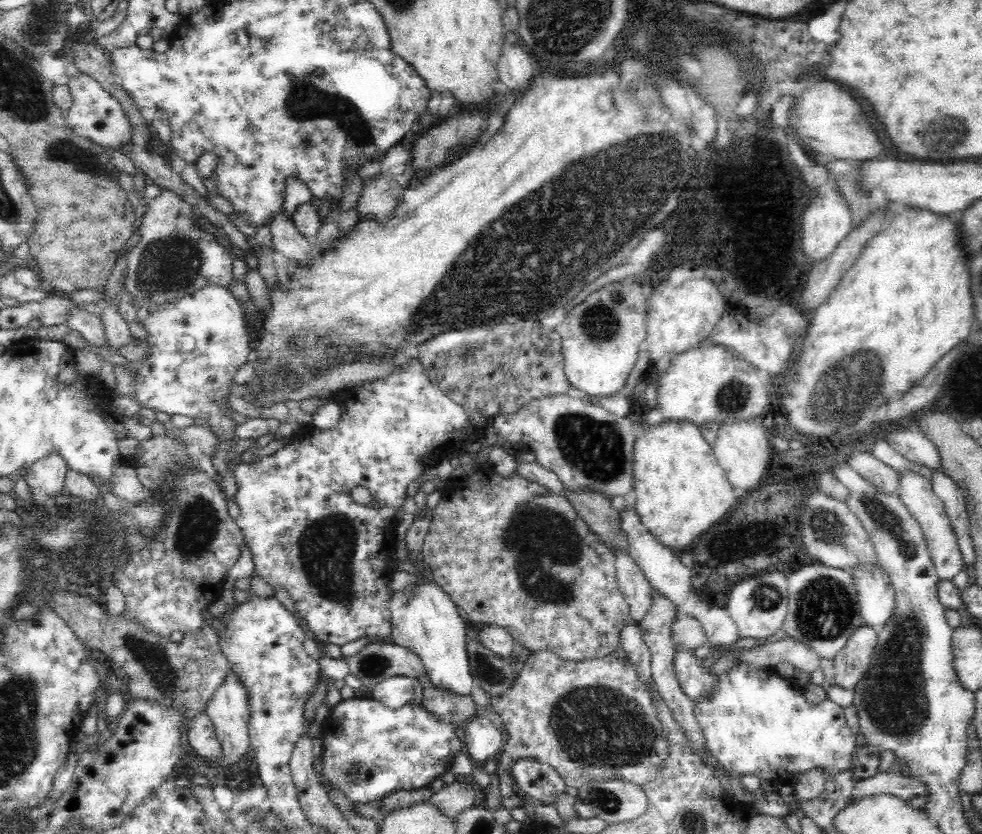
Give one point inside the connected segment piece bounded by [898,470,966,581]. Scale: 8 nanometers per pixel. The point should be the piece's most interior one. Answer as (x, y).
(916, 492)

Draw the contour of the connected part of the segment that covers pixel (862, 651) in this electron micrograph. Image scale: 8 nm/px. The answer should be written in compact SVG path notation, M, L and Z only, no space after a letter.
M863 624L853 631L846 646L834 657L835 684L854 689L868 670L878 642L874 627Z

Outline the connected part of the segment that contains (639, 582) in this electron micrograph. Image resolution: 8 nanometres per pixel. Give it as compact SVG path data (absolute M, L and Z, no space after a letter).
M624 551L615 552L615 569L619 591L628 603L628 615L639 624L652 606L652 587L635 561Z

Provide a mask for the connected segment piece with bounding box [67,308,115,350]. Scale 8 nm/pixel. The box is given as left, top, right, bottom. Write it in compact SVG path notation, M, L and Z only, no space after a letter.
M76 308L76 310L72 310L67 324L72 331L78 331L88 343L100 349L109 346L111 350L115 350L107 340L105 326L102 324L101 318L98 315L90 314L86 310Z

